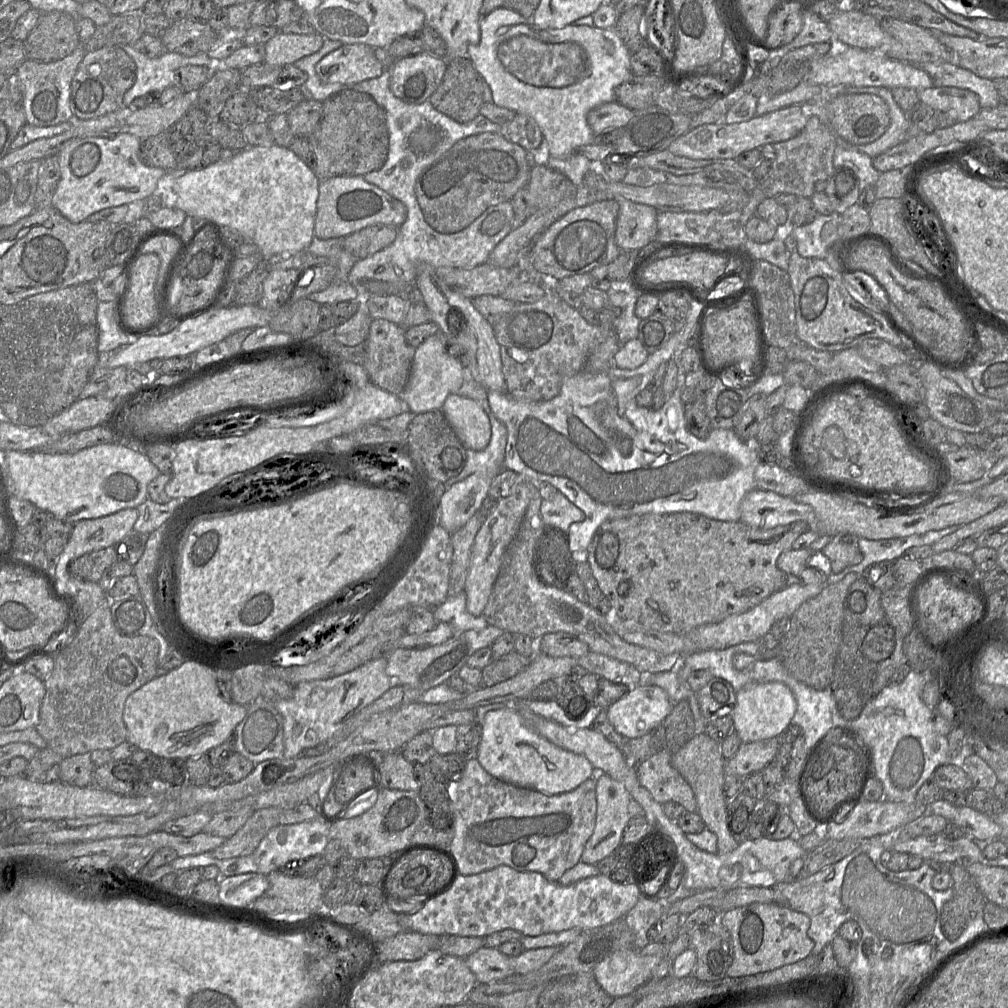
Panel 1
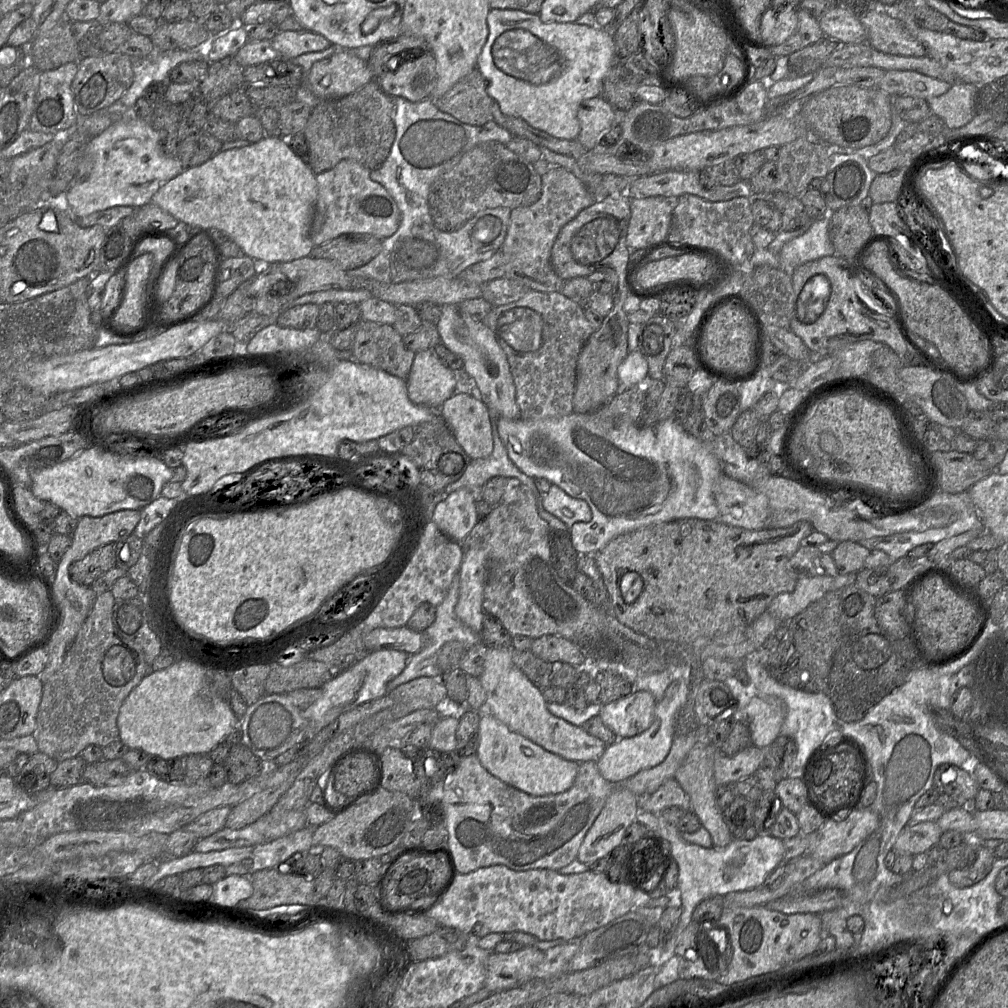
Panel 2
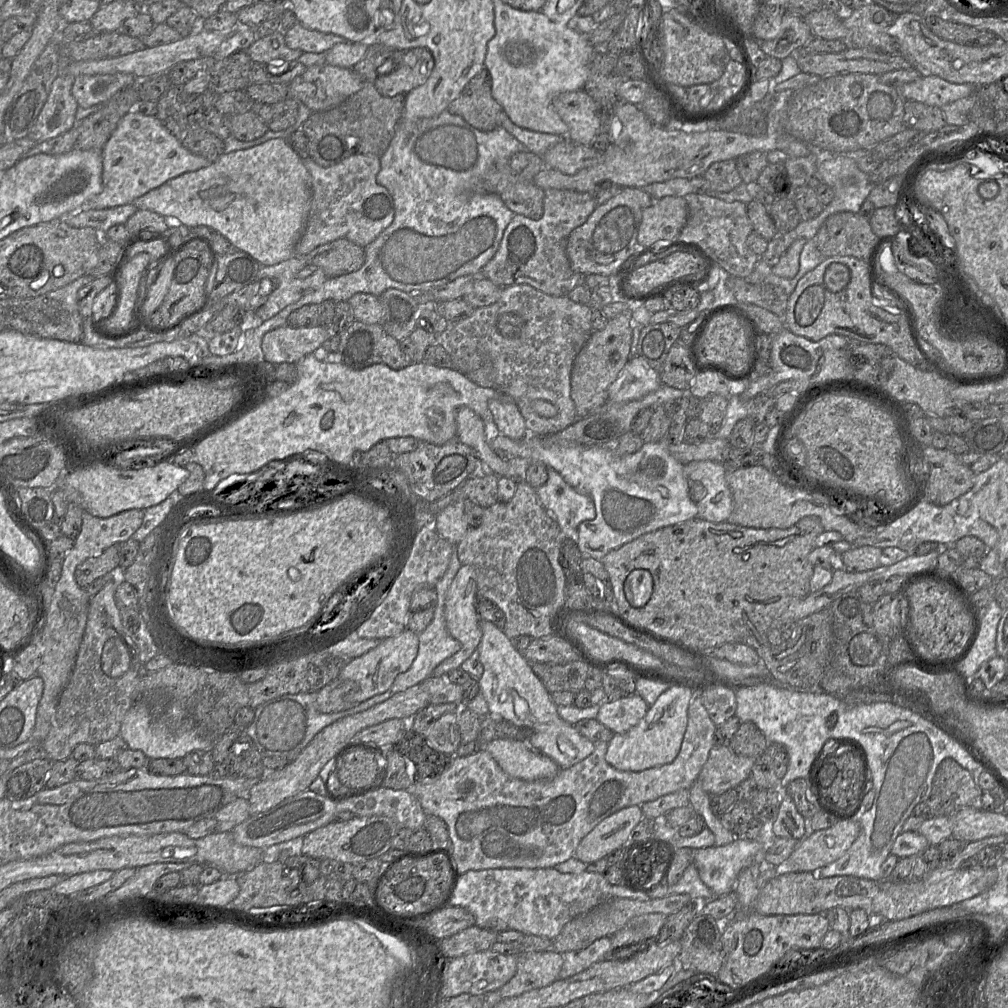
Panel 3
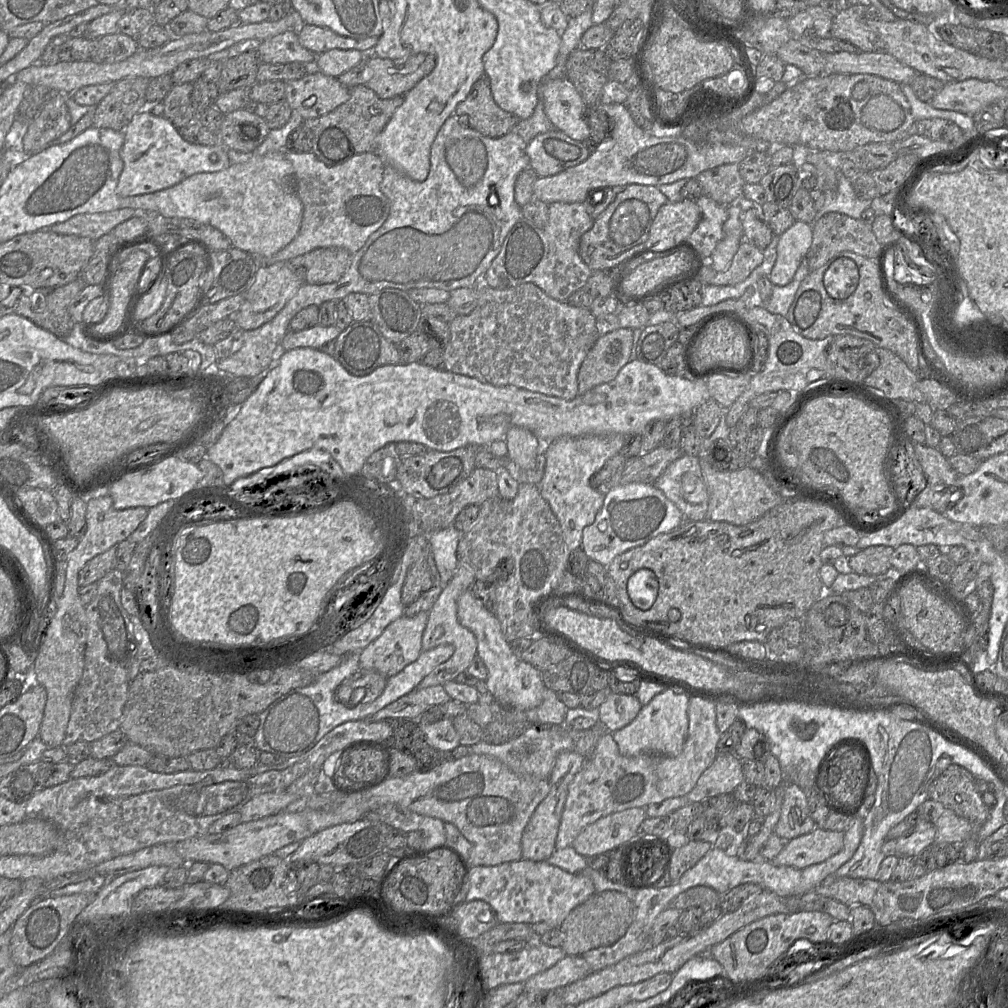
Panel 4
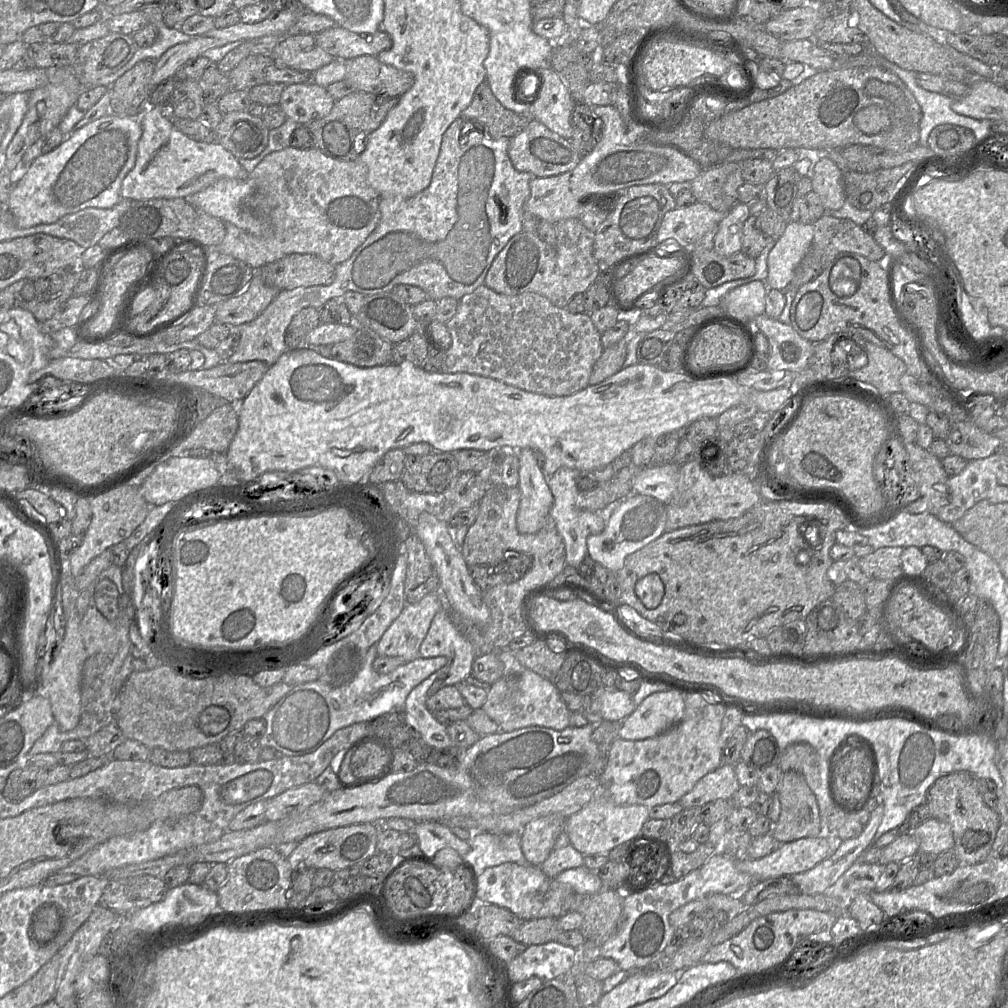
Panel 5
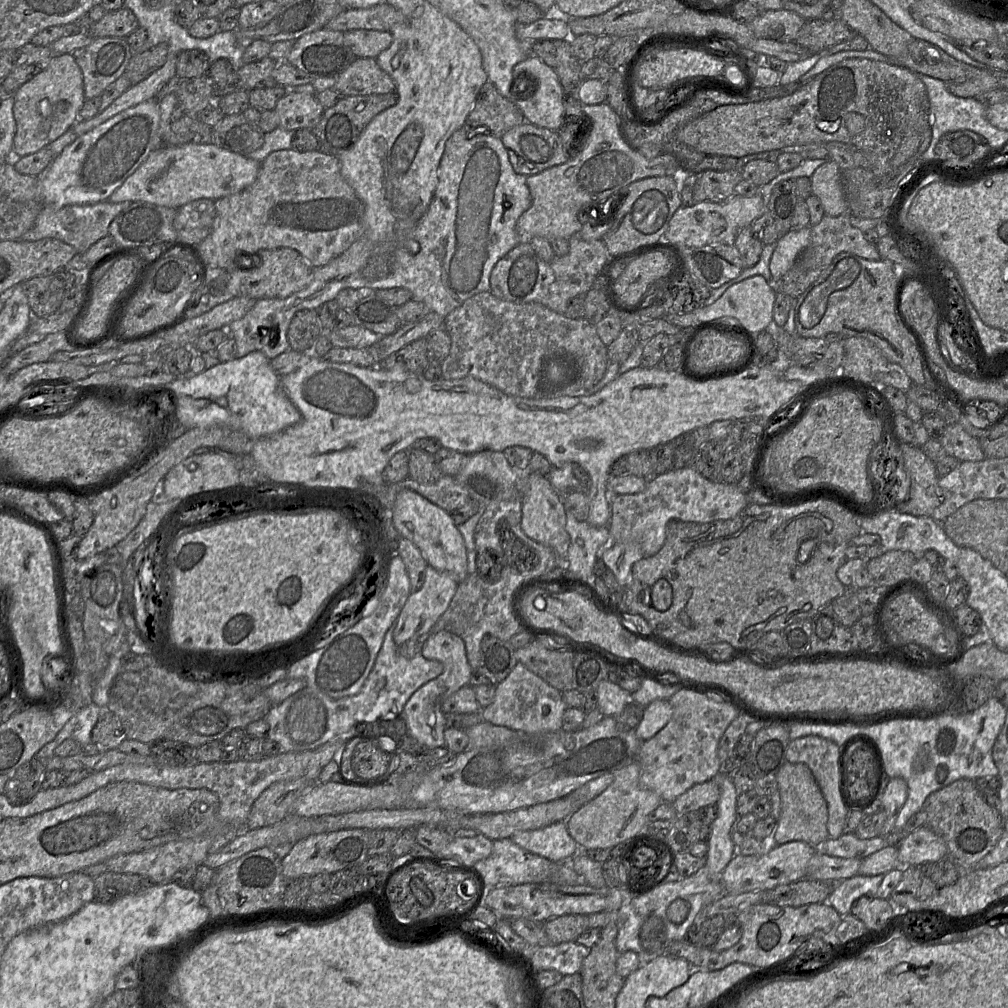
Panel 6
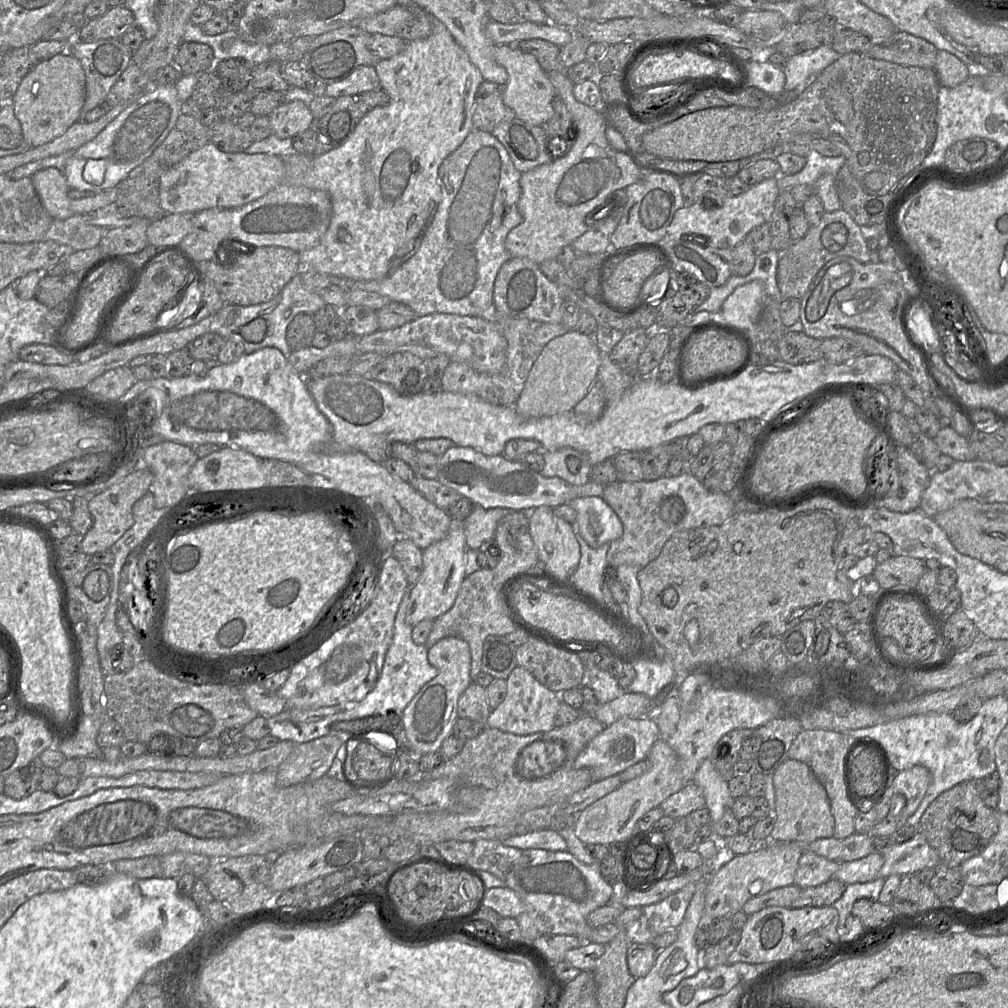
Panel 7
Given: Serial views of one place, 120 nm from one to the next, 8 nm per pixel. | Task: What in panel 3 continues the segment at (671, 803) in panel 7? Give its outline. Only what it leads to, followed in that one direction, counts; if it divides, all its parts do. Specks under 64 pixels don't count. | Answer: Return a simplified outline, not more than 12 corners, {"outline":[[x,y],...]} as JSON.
{"outline":[[714,745],[697,781],[709,795],[751,776],[755,757]]}

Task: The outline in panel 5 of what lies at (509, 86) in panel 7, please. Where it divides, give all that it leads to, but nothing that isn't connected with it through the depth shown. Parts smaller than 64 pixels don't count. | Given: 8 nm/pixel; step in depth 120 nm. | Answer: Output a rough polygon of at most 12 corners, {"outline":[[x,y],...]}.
{"outline":[[551,67],[537,70],[529,117],[559,136],[575,131],[576,100]]}

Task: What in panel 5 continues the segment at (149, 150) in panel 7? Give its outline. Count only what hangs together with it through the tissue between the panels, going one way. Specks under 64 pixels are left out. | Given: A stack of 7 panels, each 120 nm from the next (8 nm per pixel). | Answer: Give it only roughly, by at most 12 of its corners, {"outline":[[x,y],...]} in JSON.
{"outline":[[106,114],[19,170],[16,226],[121,202],[139,118]]}

